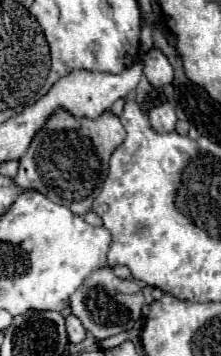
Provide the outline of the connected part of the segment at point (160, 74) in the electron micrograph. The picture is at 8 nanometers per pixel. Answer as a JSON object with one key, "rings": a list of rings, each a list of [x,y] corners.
{"rings":[[[151,49],[145,55],[145,69],[143,69],[147,81],[155,89],[163,89],[173,81],[173,67],[167,61],[167,57],[159,49]]]}

